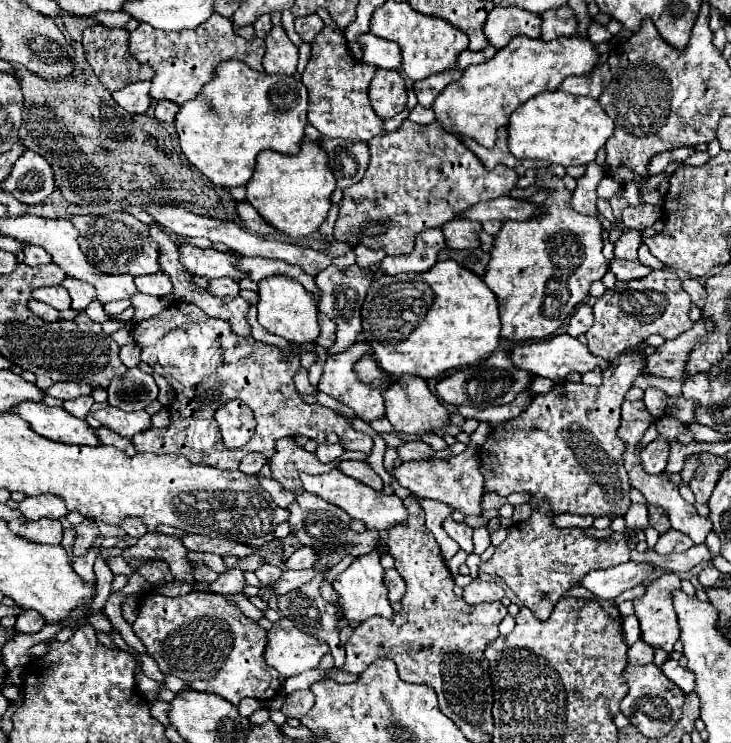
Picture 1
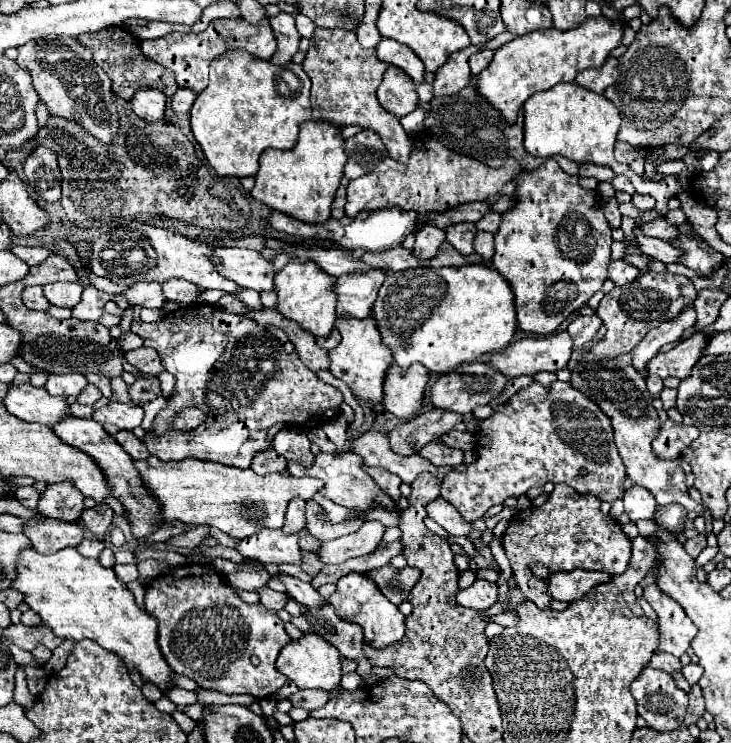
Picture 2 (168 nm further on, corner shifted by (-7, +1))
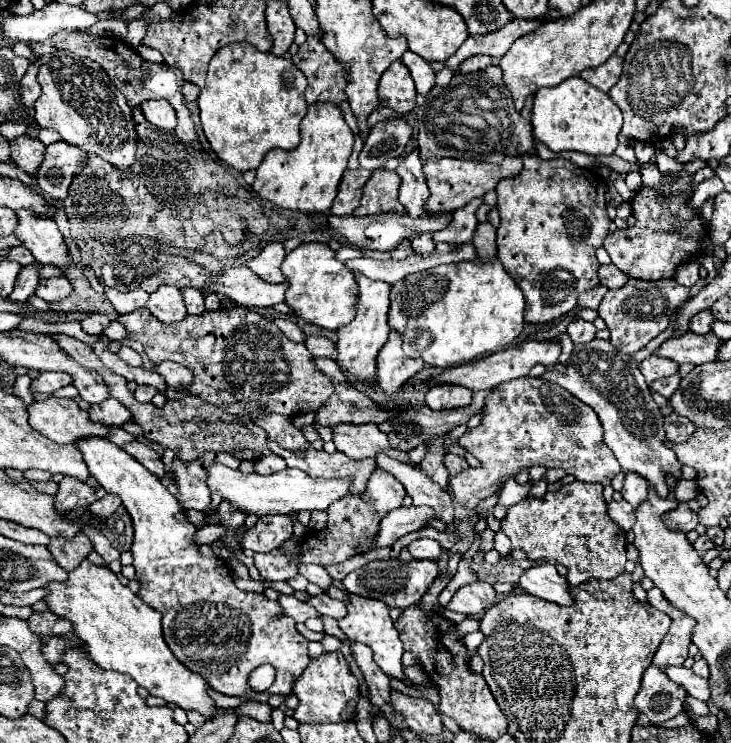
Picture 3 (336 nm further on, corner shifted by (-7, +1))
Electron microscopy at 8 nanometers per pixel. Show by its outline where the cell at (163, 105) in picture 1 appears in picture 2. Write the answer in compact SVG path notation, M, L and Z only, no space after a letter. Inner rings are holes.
M179 89L173 97L171 97L171 107L175 113L187 113L193 107L195 101L195 93L191 89Z

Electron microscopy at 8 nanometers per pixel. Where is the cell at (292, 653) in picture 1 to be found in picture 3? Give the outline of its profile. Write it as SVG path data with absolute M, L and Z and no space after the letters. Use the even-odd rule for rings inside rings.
M329 651L311 659L303 673L295 679L293 693L299 697L295 719L299 723L337 723L349 721L359 699L359 681L349 673L341 651Z

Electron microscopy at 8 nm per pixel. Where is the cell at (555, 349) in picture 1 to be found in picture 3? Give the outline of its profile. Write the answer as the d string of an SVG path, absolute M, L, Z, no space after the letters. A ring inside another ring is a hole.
M527 339L523 341L519 347L507 347L503 351L497 351L493 355L487 355L483 359L477 359L475 363L463 363L459 367L451 367L451 371L443 371L439 377L435 377L437 383L445 381L445 383L459 383L465 387L471 387L473 391L481 391L481 389L493 389L505 381L513 381L519 377L525 377L535 365L545 365L545 367L553 367L561 357L561 345L553 343L553 341L535 341L535 339Z

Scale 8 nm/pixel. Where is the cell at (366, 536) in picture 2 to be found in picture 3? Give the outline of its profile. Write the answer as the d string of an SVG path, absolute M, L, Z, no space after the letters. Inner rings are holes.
M399 507L393 509L387 517L381 519L377 535L371 539L373 549L389 547L393 545L399 537L427 527L427 519L433 517L433 511L429 507Z

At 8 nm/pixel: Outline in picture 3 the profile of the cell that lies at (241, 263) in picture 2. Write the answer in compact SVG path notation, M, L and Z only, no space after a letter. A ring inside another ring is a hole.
M269 243L265 245L265 249L255 257L251 259L247 265L249 269L263 281L267 283L283 283L285 277L283 273L279 271L281 267L281 261L285 259L285 249L281 243Z

